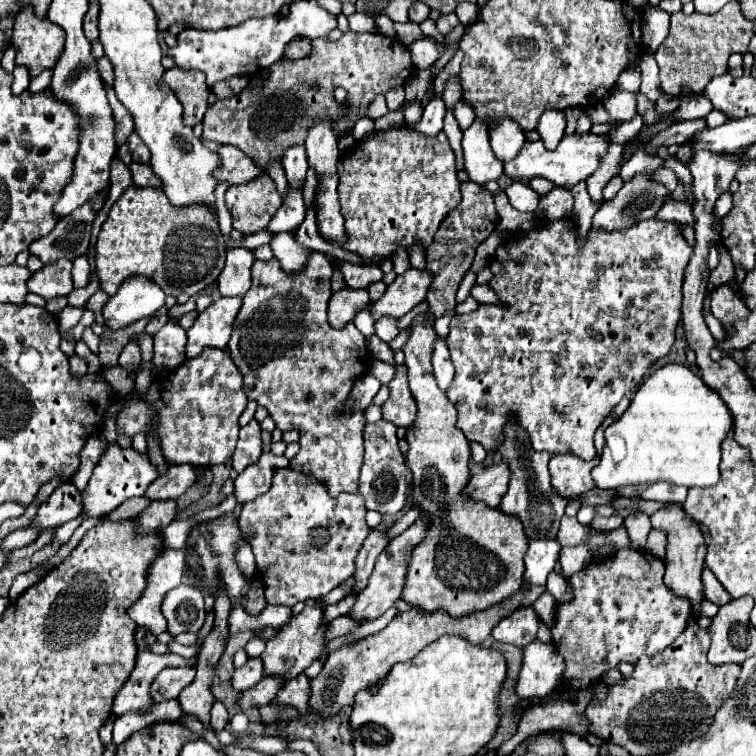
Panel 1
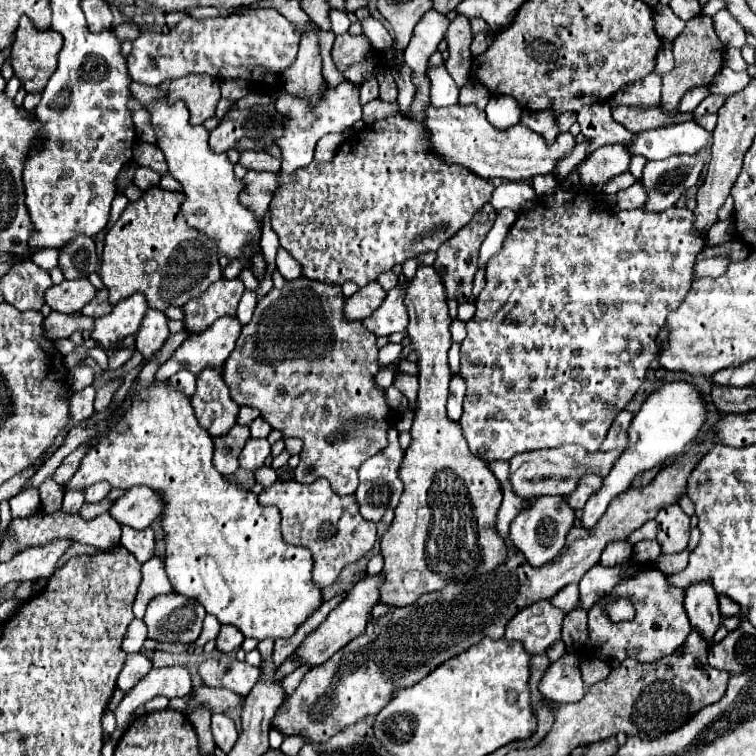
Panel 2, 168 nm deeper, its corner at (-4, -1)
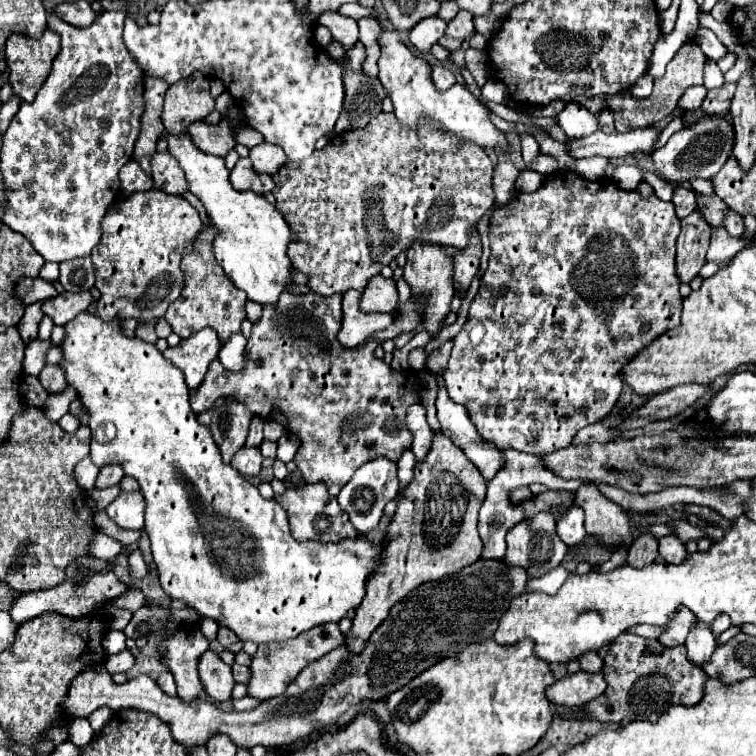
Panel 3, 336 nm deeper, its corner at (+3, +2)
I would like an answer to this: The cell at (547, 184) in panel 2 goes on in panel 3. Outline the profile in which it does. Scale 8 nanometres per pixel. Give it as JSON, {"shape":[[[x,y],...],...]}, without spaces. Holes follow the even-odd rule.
{"shape":[[[521,134],[521,148],[523,148],[525,164],[531,164],[531,160],[535,160],[535,156],[539,156],[539,144],[531,134]]]}

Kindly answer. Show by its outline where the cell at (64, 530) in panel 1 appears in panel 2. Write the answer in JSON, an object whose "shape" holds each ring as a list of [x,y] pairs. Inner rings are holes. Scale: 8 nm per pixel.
{"shape":[[[132,487],[110,507],[112,519],[122,525],[130,525],[134,529],[148,527],[166,507],[166,501],[158,495],[158,491],[150,487]]]}

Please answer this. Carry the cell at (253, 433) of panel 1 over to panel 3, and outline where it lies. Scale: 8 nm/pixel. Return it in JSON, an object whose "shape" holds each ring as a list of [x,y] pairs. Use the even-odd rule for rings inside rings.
{"shape":[[[243,446],[231,460],[231,466],[235,470],[239,470],[243,476],[259,476],[261,472],[261,462],[263,456],[259,452],[259,448],[247,448]]]}

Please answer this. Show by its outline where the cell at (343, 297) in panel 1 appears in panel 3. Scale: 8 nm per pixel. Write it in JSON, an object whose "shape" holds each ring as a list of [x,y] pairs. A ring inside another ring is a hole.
{"shape":[[[375,276],[373,280],[369,280],[361,298],[363,312],[395,312],[397,306],[399,306],[399,292],[393,278]]]}

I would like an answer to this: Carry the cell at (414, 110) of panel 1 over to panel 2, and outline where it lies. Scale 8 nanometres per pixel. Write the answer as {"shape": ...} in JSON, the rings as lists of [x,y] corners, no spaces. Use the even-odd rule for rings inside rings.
{"shape":[[[430,9],[418,25],[414,27],[414,35],[410,45],[404,49],[404,65],[412,69],[412,81],[416,85],[416,97],[412,107],[408,109],[410,119],[416,123],[424,123],[426,107],[430,101],[430,79],[428,79],[428,57],[436,51],[438,43],[444,39],[448,29],[448,17]]]}

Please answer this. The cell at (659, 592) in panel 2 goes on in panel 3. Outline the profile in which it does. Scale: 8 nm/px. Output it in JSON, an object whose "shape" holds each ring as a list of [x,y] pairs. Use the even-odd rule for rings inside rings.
{"shape":[[[689,610],[685,612],[677,612],[677,616],[667,624],[667,630],[659,636],[659,642],[663,646],[679,646],[679,644],[685,644],[685,638],[689,634],[689,630],[697,624],[697,616]]]}

